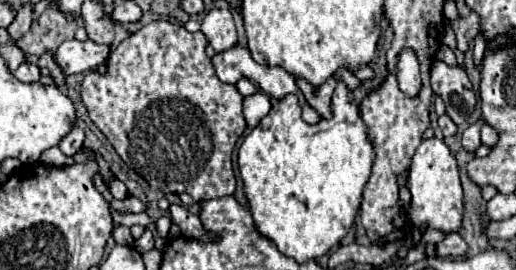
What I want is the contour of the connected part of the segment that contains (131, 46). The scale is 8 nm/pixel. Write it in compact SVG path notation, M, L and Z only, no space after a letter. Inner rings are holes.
M156 20L156 22L150 22L144 28L140 28L138 32L130 34L126 40L122 40L118 44L118 48L108 58L108 70L104 74L92 70L92 72L86 74L86 78L82 82L82 102L84 102L84 106L86 106L86 110L88 110L90 118L92 118L92 122L110 140L112 148L126 162L126 166L132 168L136 174L140 174L154 190L162 190L164 194L182 194L182 192L186 192L196 202L208 200L208 198L220 198L220 196L234 194L236 176L234 176L234 170L232 170L232 152L234 152L234 146L236 146L238 138L246 130L246 120L244 120L244 114L242 114L244 96L236 90L234 84L224 84L224 82L220 82L216 78L212 60L206 56L206 44L208 42L206 42L206 36L202 32L188 32L178 22Z

